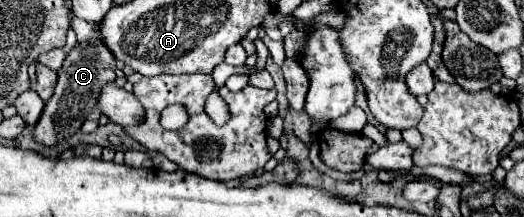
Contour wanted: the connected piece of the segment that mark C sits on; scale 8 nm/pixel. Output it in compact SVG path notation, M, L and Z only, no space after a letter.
M73 21L71 29L77 33L77 45L65 57L59 73L59 81L55 87L55 95L45 103L43 115L35 125L35 139L47 147L55 147L59 141L69 139L75 131L81 129L87 115L99 101L99 93L107 83L115 81L115 55L103 43L99 23Z

